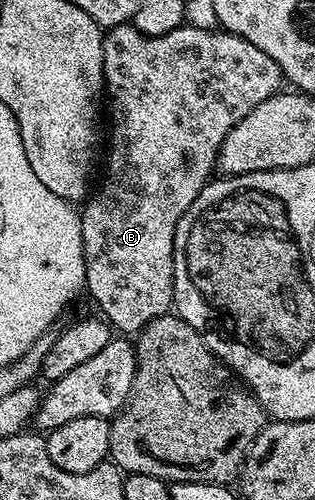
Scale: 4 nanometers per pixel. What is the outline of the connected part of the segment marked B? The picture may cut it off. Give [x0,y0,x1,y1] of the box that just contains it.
[80,22,283,333]

